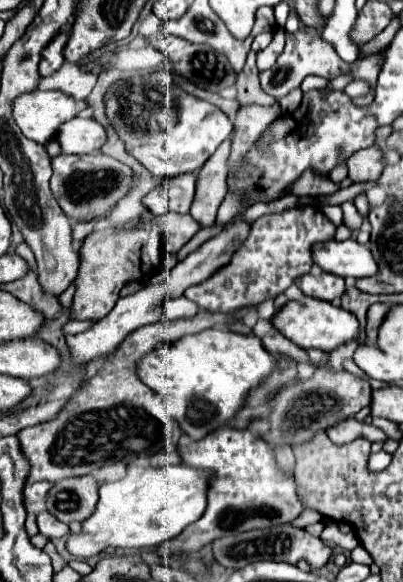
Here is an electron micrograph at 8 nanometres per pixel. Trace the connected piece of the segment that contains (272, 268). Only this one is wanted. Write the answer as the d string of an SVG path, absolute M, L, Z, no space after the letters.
M300 205L276 215L264 215L254 221L246 241L232 253L230 263L220 267L206 281L188 287L184 297L194 301L200 309L214 313L232 313L246 305L260 305L266 299L274 299L298 277L306 275L312 267L312 247L334 239L334 233L336 225L318 205Z

